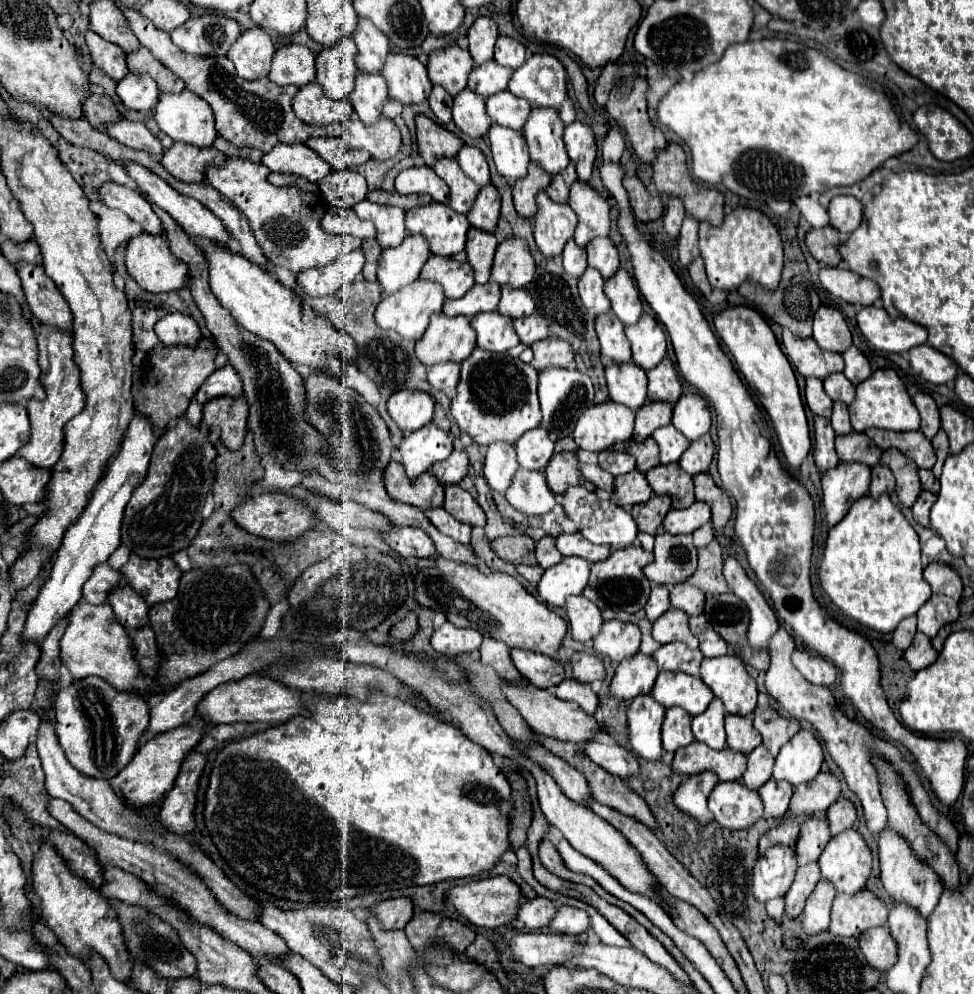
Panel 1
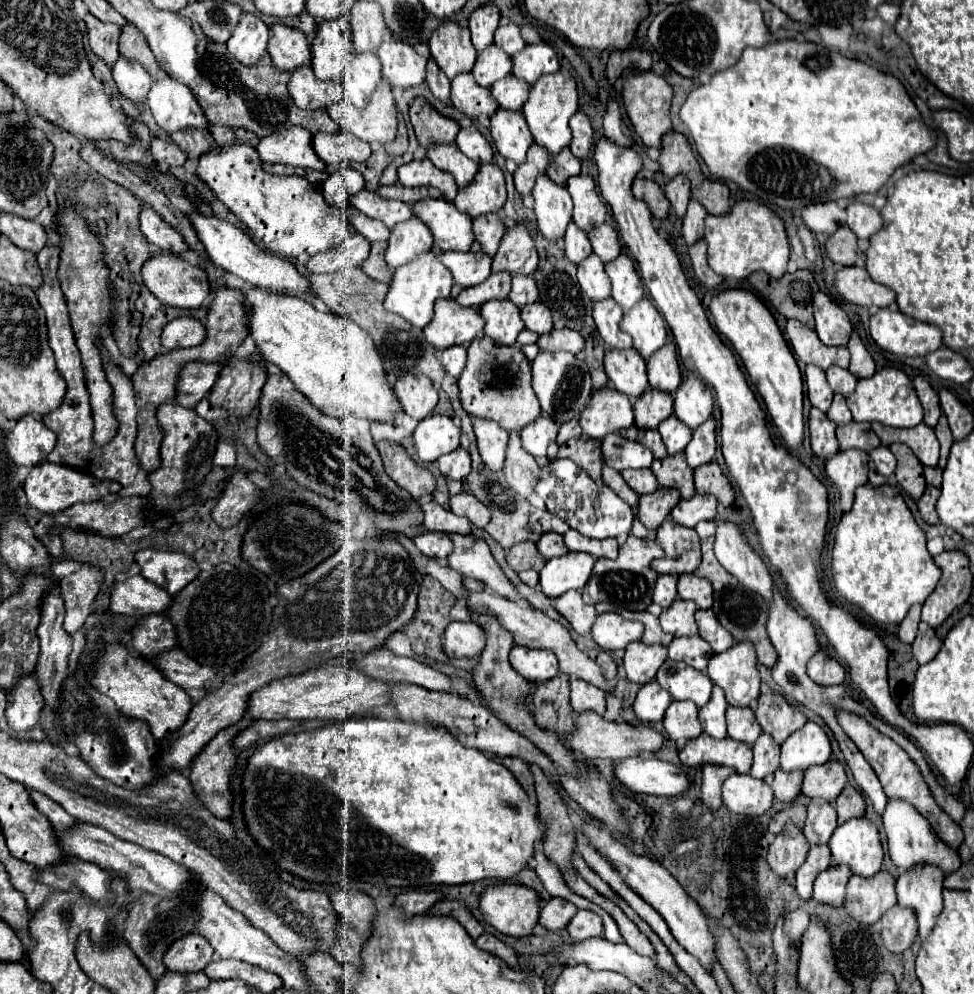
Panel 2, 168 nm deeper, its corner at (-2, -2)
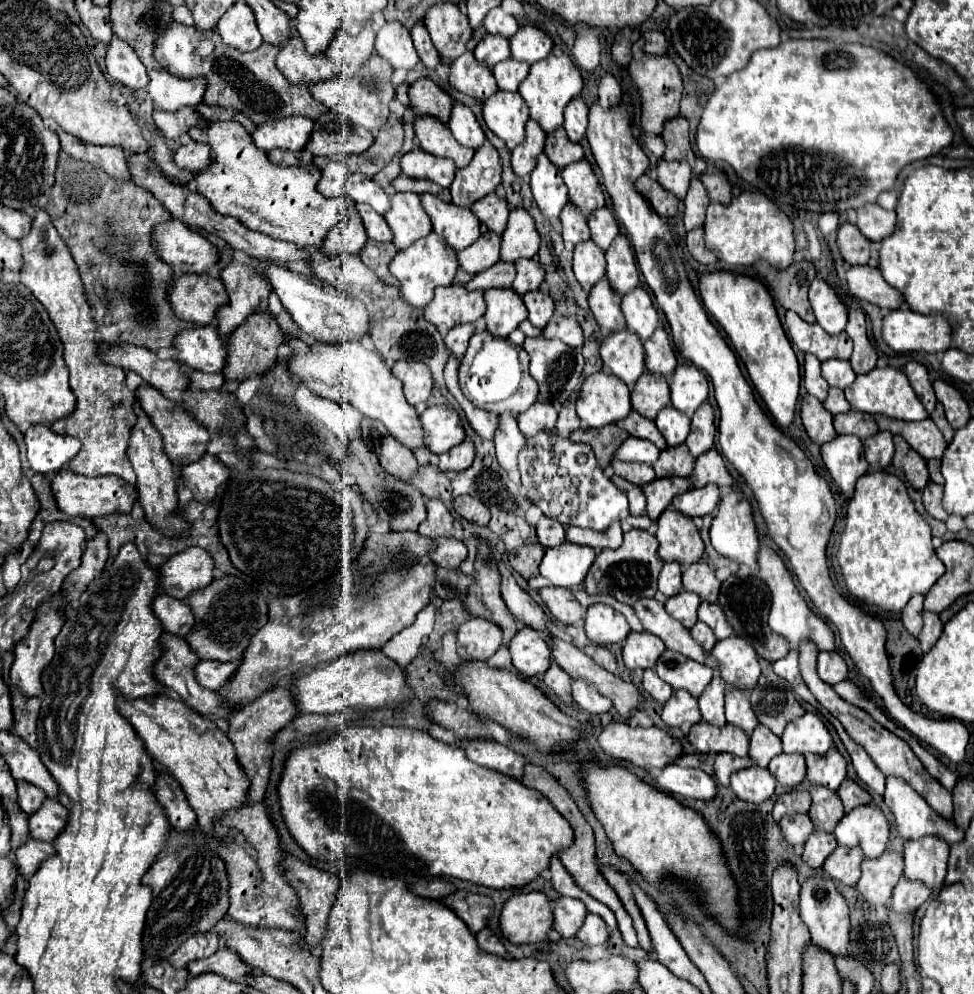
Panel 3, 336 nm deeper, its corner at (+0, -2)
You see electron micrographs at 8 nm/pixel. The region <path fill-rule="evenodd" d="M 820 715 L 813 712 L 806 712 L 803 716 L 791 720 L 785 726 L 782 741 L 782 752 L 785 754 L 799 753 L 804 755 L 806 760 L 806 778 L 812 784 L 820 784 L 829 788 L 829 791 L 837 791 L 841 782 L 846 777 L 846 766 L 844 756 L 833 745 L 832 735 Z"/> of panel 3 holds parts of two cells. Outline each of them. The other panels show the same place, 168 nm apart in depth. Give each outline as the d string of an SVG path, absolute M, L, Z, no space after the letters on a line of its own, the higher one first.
M806 712L803 716L791 720L785 726L782 741L782 752L785 754L824 755L832 748L832 735L820 715Z
M832 745L832 748L824 755L804 755L806 760L806 778L812 784L820 784L829 788L829 791L837 791L841 782L846 777L844 756Z

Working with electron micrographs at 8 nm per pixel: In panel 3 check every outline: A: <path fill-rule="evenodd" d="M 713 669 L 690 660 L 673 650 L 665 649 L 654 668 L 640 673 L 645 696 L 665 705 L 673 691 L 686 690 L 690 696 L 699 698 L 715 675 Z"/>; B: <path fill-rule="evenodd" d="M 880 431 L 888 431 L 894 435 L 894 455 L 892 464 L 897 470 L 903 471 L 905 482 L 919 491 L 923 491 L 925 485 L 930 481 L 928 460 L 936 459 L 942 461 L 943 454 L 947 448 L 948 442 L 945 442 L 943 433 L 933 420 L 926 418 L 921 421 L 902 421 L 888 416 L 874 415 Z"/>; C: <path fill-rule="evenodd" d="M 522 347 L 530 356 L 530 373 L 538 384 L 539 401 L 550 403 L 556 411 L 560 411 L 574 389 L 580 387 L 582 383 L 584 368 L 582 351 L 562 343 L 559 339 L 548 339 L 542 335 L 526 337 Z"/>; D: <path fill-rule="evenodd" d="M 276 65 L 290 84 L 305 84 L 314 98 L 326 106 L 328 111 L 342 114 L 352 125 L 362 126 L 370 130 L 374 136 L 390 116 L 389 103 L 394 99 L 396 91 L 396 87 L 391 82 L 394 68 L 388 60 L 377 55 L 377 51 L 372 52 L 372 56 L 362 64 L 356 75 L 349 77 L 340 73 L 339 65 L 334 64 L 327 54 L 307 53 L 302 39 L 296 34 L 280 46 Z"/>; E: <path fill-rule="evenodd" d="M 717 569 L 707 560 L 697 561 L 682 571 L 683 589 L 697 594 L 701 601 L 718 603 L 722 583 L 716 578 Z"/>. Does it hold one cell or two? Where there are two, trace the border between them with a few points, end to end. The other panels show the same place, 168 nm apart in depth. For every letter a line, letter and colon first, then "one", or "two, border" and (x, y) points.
A: two, border (654, 668), (653, 670), (673, 690)
B: two, border (894, 435), (900, 435), (927, 460)
C: one
D: two, border (340, 73), (332, 78), (321, 79), (309, 87)
E: one

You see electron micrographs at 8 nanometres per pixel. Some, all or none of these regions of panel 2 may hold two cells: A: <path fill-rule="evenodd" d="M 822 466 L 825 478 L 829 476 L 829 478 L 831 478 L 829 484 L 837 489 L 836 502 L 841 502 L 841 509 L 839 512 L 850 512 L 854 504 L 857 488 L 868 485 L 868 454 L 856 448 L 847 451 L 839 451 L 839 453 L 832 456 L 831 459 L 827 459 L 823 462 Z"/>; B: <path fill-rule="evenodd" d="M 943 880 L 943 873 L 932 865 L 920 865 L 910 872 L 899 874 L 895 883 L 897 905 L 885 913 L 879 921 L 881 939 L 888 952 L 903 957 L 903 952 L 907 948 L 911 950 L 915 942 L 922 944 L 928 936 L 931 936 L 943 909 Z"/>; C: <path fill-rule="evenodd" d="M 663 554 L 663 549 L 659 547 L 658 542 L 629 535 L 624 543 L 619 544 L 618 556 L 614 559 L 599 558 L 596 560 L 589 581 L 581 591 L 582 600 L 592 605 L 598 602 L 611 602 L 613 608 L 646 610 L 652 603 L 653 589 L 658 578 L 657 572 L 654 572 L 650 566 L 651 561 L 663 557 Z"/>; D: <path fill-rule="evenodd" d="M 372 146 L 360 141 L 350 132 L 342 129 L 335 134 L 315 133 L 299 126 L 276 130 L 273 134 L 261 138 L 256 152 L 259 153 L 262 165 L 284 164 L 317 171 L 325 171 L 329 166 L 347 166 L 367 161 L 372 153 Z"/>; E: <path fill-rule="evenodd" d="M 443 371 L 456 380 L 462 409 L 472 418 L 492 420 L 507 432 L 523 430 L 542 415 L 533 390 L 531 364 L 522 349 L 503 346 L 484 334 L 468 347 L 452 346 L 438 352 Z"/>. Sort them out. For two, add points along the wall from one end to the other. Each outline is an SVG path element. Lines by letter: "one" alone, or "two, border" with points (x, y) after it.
A: one
B: two, border (897, 905), (907, 907), (914, 913), (915, 938), (917, 941)
C: one
D: two, border (314, 134), (311, 139), (312, 150), (326, 165)
E: two, border (466, 347), (465, 365), (458, 375), (457, 381)

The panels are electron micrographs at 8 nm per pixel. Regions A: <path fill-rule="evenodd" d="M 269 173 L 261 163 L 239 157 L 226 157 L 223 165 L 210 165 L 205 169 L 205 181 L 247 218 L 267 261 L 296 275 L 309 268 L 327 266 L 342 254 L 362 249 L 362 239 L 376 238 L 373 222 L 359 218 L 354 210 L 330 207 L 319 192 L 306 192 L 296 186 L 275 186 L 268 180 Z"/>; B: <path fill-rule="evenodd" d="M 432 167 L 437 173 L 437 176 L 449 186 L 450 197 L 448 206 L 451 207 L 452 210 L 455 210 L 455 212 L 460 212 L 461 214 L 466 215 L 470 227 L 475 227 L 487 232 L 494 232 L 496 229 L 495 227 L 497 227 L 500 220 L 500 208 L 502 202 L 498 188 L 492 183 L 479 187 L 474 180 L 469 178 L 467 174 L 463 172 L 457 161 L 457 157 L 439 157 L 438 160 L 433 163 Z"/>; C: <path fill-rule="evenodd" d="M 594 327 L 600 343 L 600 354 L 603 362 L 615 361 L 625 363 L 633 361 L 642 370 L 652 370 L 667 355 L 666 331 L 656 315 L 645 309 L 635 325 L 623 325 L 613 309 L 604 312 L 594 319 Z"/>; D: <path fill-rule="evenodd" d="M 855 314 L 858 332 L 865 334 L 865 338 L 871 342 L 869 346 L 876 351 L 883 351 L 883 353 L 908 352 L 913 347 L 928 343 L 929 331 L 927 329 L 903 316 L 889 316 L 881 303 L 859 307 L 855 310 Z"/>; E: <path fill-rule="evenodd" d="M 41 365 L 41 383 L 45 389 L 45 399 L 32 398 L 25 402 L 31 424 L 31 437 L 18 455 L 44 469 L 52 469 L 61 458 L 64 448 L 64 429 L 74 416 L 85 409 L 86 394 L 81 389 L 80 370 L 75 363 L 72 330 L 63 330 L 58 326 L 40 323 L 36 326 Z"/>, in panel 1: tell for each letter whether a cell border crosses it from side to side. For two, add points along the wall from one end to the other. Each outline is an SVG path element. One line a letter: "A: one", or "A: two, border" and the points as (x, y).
A: two, border (329, 206), (320, 221), (320, 225), (326, 231), (329, 233), (345, 233), (362, 238)
B: two, border (480, 187), (473, 201), (466, 215)
C: two, border (624, 325), (624, 336), (629, 342), (632, 360)
D: one
E: one

